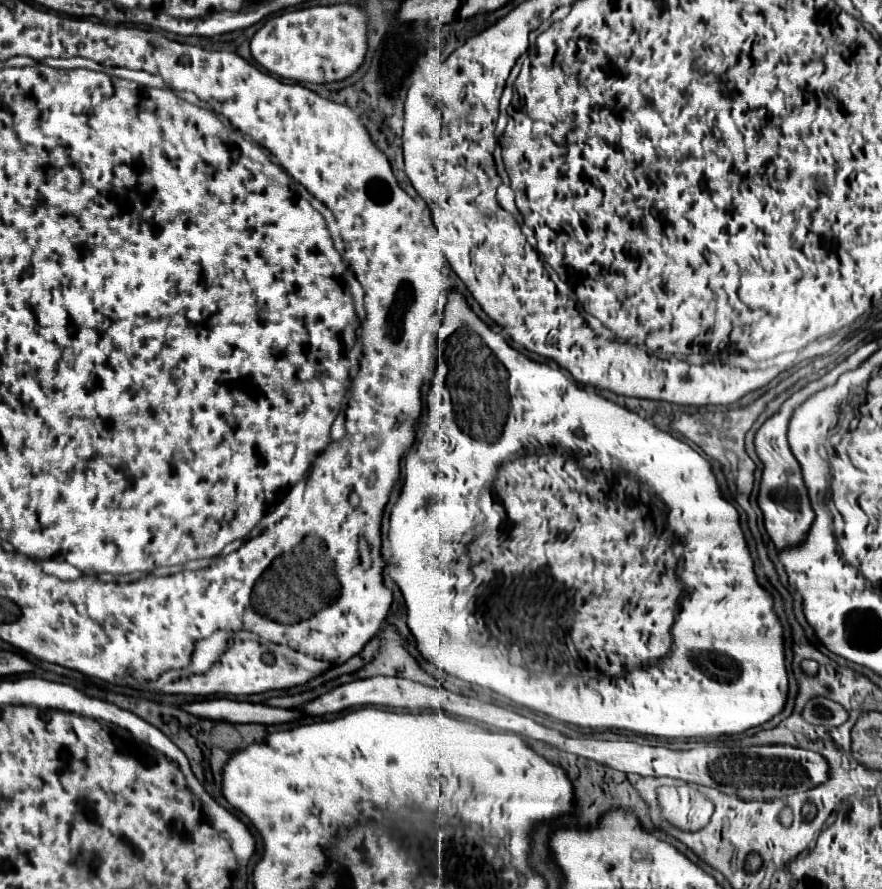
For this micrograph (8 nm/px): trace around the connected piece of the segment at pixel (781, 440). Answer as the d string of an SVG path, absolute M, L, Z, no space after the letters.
M847 362L837 364L833 370L829 370L819 380L813 380L813 382L805 384L791 398L787 398L783 402L783 406L779 408L779 412L773 414L771 418L767 418L763 422L763 426L757 430L757 434L755 434L755 440L753 440L755 442L755 452L757 452L759 460L763 462L757 504L759 504L761 512L763 512L763 526L765 526L769 538L773 540L773 544L777 548L783 548L785 544L799 544L805 538L805 534L807 534L807 530L809 530L809 526L813 522L813 510L811 510L811 504L809 504L809 498L807 498L807 488L803 486L803 480L801 480L801 468L799 468L795 456L791 454L791 450L787 446L787 424L789 424L789 418L791 418L791 414L793 414L797 404L801 404L813 392L835 384L837 378L843 372L847 372Z

